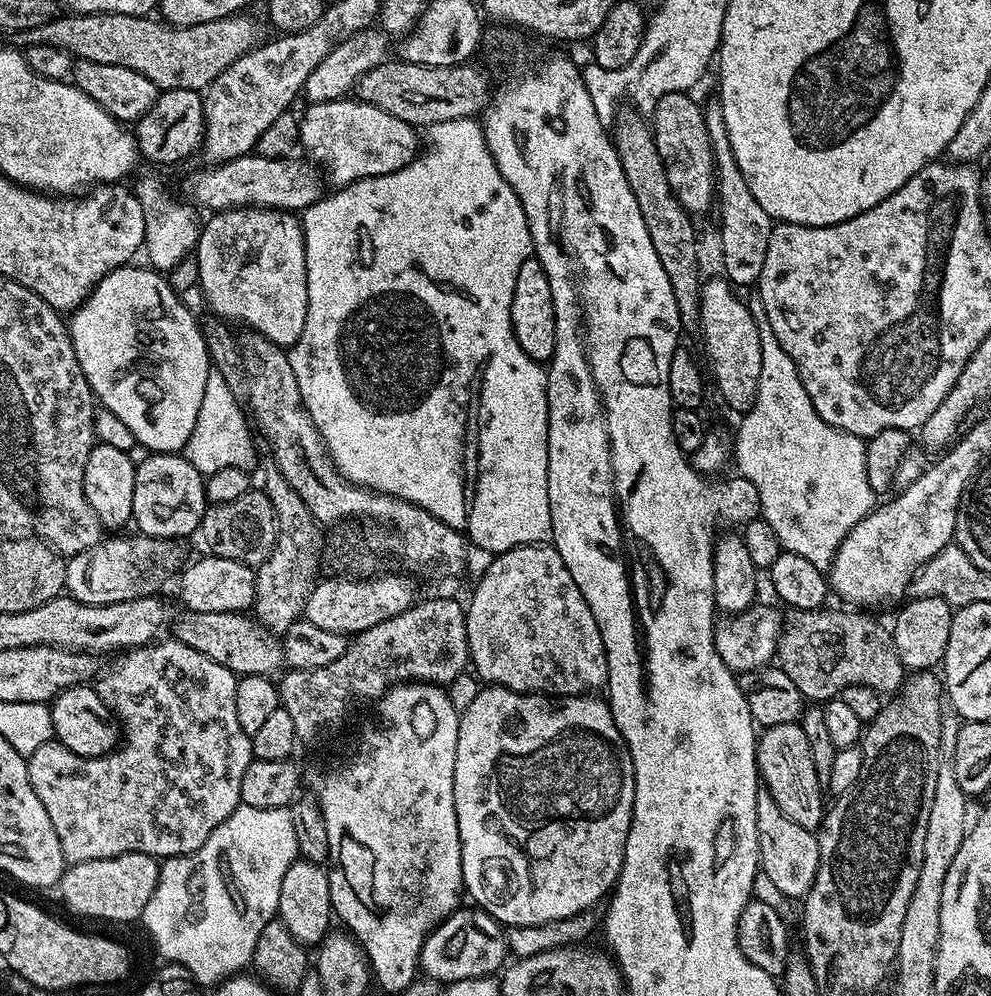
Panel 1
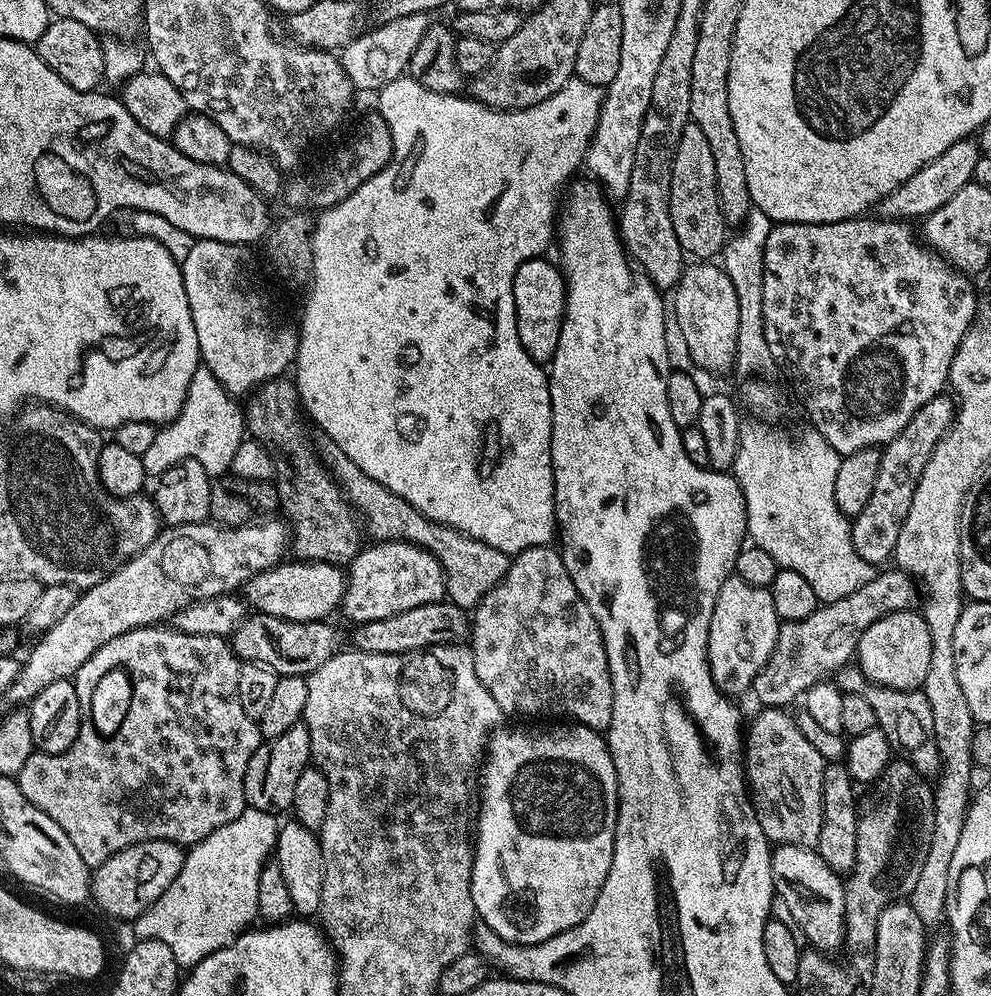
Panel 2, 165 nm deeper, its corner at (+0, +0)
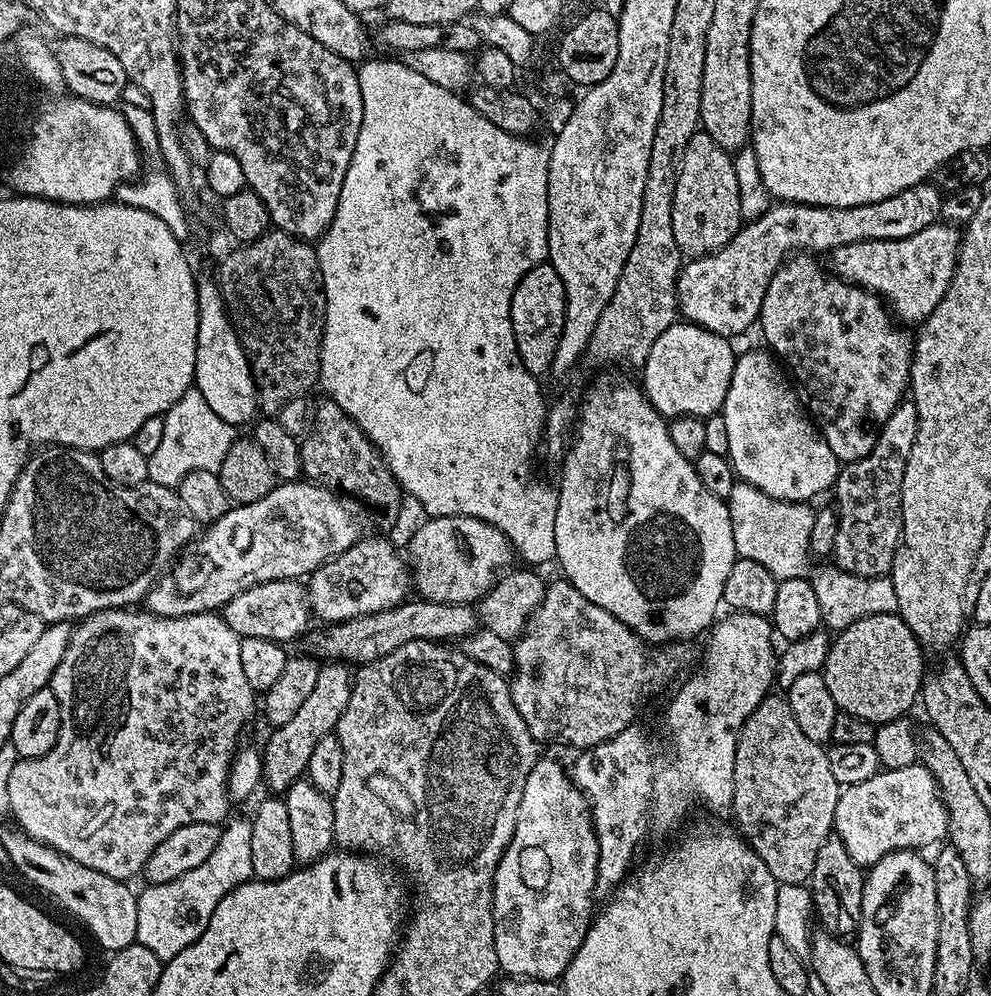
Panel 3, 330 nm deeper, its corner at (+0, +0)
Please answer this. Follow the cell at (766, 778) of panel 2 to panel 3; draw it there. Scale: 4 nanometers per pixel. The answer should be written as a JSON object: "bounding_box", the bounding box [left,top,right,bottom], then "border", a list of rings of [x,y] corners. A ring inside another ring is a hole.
{"bounding_box":[730,694,841,885],"border":[[[769,694],[750,714],[742,726],[738,746],[734,754],[734,778],[730,812],[736,815],[735,827],[739,835],[766,862],[766,870],[774,874],[777,885],[808,884],[814,870],[814,858],[818,858],[818,846],[833,835],[835,807],[841,794],[841,785],[834,780],[827,761],[826,751],[817,741],[806,738],[783,695]]]}

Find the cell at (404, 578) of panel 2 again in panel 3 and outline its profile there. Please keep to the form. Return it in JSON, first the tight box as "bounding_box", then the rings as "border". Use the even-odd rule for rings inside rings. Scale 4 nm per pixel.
{"bounding_box":[406,516,514,605],"border":[[[434,516],[425,521],[409,538],[406,551],[415,595],[422,600],[475,605],[509,567],[508,559],[514,556],[511,544],[497,528],[478,518]]]}

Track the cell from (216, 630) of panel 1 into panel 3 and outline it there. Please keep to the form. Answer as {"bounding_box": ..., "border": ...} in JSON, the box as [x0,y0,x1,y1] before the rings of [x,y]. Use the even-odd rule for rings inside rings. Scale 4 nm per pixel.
{"bounding_box":[310,598,478,666],"border":[[[412,598],[393,608],[332,622],[324,626],[321,632],[313,631],[310,652],[324,662],[347,662],[349,665],[359,666],[378,658],[386,658],[386,654],[394,654],[394,650],[406,646],[411,640],[459,642],[475,632],[477,627],[478,612],[471,604],[447,604]]]}

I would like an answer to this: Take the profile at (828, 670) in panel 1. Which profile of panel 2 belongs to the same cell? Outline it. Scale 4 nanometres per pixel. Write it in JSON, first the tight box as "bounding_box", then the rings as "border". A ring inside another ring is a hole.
{"bounding_box":[838,666,940,778],"border":[[[856,666],[841,668],[838,678],[840,678],[838,687],[841,692],[862,694],[862,698],[866,698],[866,702],[870,702],[870,707],[874,709],[877,725],[884,731],[893,749],[904,750],[903,757],[925,778],[934,778],[939,775],[940,751],[934,739],[934,717],[931,715],[931,705],[927,701],[923,689],[898,691],[881,684],[874,684]]]}

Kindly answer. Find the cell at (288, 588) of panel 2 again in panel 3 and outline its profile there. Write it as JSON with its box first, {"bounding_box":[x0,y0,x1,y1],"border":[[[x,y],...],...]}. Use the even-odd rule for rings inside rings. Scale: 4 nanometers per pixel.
{"bounding_box":[306,536,410,622],"border":[[[380,536],[361,538],[356,541],[350,550],[338,554],[333,560],[327,560],[318,570],[314,570],[312,575],[307,577],[306,587],[308,590],[308,603],[311,611],[316,612],[324,619],[324,622],[339,622],[358,618],[366,614],[380,612],[384,608],[393,608],[405,603],[410,592],[410,572],[406,567],[406,560],[403,555],[396,553],[396,548],[388,540],[383,540]]]}

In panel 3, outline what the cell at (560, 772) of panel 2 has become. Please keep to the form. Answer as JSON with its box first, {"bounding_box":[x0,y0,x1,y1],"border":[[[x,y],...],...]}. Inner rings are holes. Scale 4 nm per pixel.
{"bounding_box":[492,759,600,980],"border":[[[537,759],[536,765],[530,770],[526,778],[526,786],[522,786],[522,802],[518,806],[518,818],[514,826],[514,832],[502,858],[496,867],[496,880],[492,883],[492,913],[494,914],[494,946],[500,963],[499,971],[512,978],[525,980],[555,980],[563,977],[566,966],[574,958],[578,946],[584,941],[584,935],[588,933],[588,925],[594,919],[594,907],[592,908],[592,896],[596,892],[596,875],[598,874],[598,862],[600,851],[598,850],[598,838],[596,837],[596,825],[592,823],[592,810],[581,788],[572,783],[572,777],[556,760]]]}

